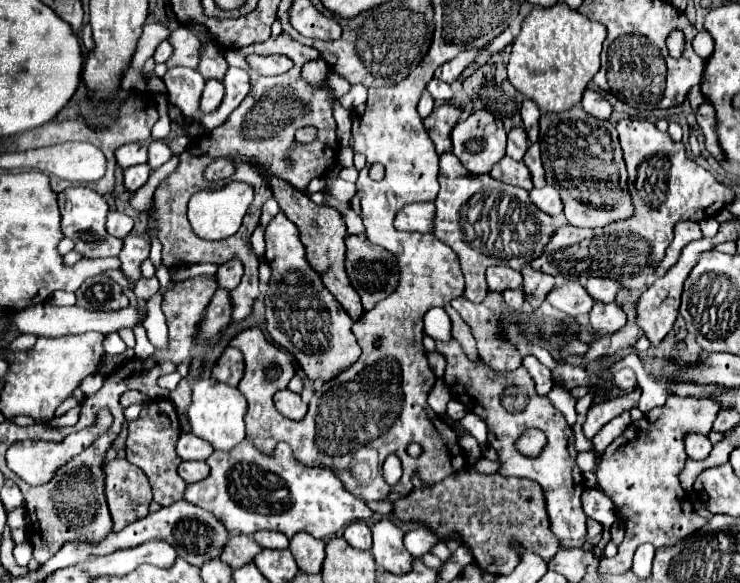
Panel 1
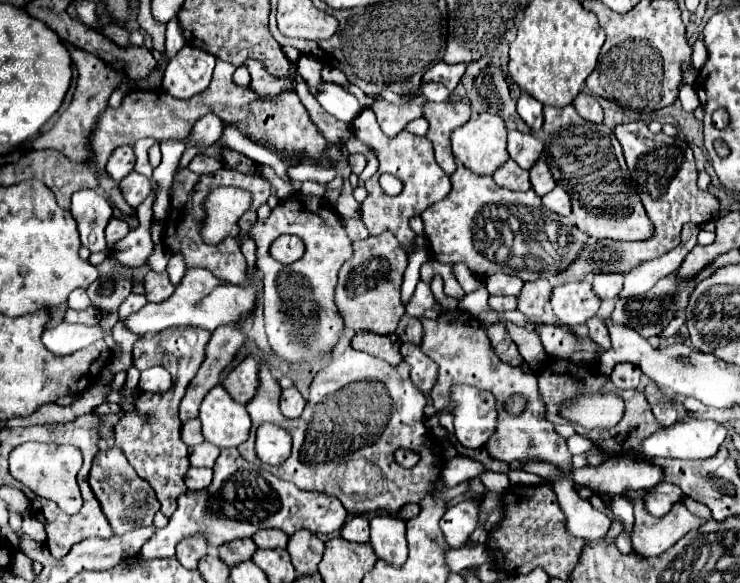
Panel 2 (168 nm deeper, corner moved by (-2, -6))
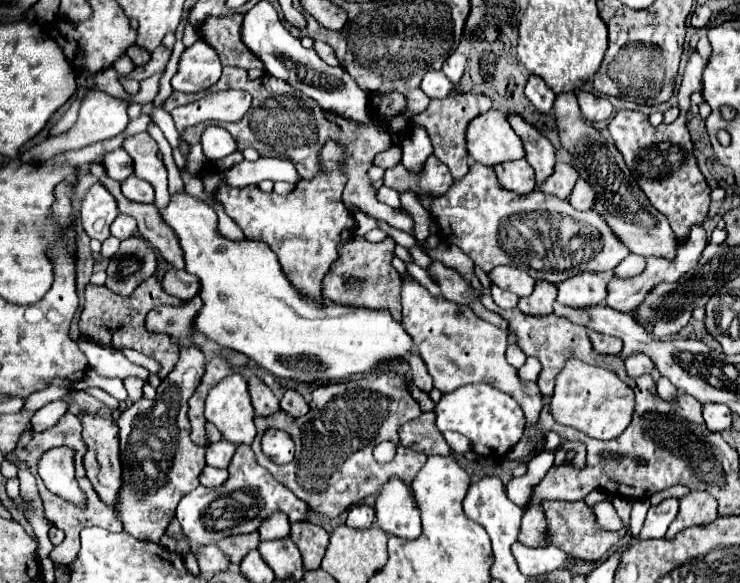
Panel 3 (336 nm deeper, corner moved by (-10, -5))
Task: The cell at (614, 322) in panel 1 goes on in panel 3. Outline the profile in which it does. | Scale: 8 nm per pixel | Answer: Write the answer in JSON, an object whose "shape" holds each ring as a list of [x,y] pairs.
{"shape":[[[590,331],[588,337],[590,337],[594,349],[602,355],[620,355],[620,351],[622,351],[622,343],[616,337],[600,335],[600,333],[594,333],[594,331]]]}

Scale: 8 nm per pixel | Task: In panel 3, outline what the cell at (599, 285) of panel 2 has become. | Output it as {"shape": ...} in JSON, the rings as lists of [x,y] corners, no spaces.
{"shape":[[[630,253],[628,259],[624,259],[624,261],[616,267],[616,275],[618,275],[618,277],[634,277],[634,275],[642,273],[644,267],[646,267],[646,257],[640,257],[640,255]]]}

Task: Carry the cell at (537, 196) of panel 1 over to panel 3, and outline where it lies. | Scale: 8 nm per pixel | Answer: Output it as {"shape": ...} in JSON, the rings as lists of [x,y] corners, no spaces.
{"shape":[[[578,179],[572,195],[570,195],[570,203],[572,207],[576,207],[578,211],[586,211],[592,207],[592,203],[596,201],[596,191],[592,191],[592,187],[588,185],[586,179]]]}

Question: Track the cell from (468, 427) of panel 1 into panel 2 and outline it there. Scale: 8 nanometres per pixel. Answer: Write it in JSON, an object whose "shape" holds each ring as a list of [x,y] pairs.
{"shape":[[[454,386],[452,398],[456,402],[452,410],[456,414],[456,442],[472,450],[482,448],[496,426],[494,396],[472,386]]]}

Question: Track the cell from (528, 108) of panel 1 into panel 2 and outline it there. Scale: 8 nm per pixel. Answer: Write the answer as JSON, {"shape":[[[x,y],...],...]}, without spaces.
{"shape":[[[530,94],[520,96],[518,114],[534,132],[542,130],[542,104],[538,100],[534,100]]]}

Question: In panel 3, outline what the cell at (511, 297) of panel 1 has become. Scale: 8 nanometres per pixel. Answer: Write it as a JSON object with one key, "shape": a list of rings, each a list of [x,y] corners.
{"shape":[[[492,285],[490,293],[492,293],[494,303],[496,303],[498,307],[502,307],[502,309],[514,309],[516,303],[518,303],[518,297],[516,297],[516,295],[512,295],[510,291],[502,291],[502,289],[496,287],[496,285]]]}

